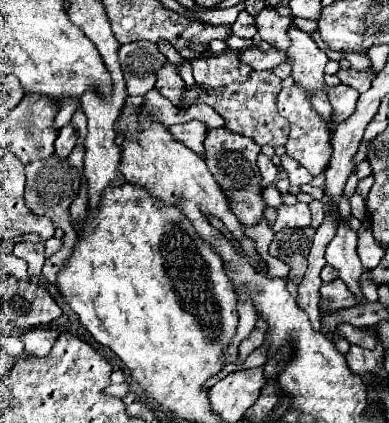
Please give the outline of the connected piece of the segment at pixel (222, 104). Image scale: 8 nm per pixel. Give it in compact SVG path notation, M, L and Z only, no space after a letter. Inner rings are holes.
M253 71L245 83L231 83L227 87L211 89L213 93L205 93L205 85L195 83L193 87L185 87L179 109L189 109L195 103L211 105L223 119L229 131L241 133L253 139L257 145L283 147L287 141L287 119L283 119L277 111L277 95L281 91L281 79L273 71Z

